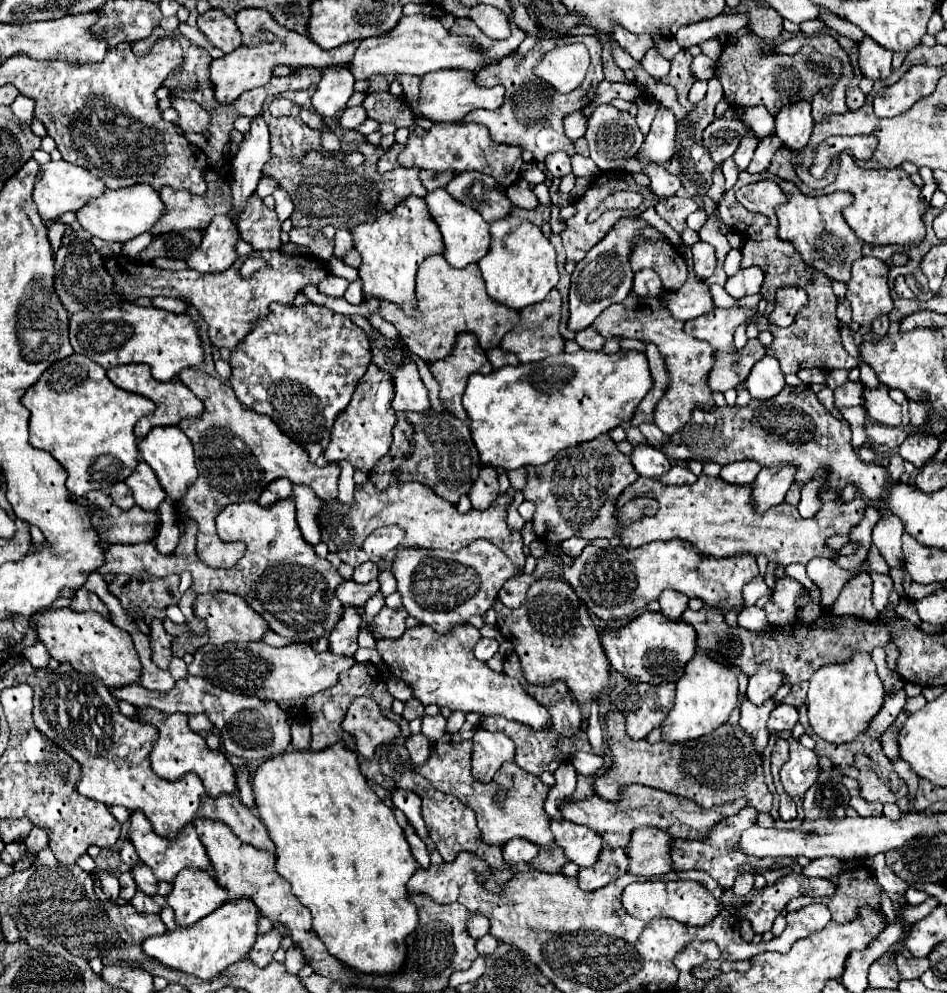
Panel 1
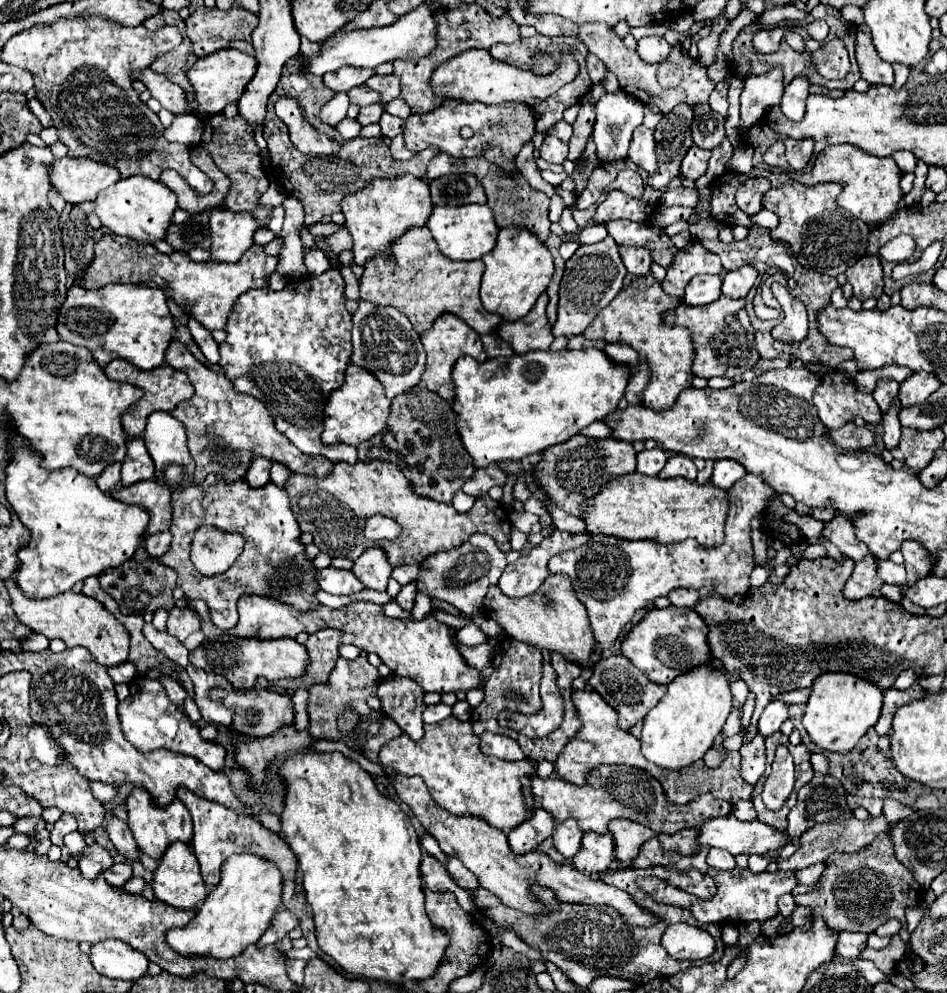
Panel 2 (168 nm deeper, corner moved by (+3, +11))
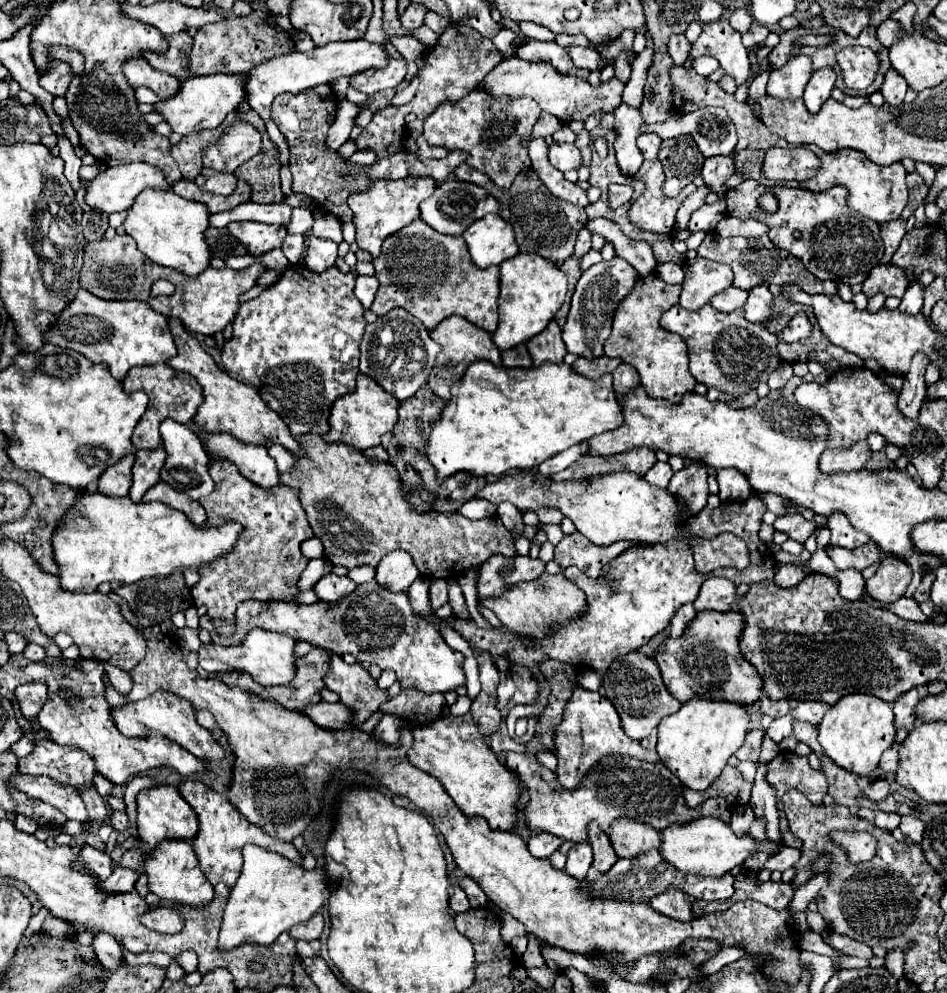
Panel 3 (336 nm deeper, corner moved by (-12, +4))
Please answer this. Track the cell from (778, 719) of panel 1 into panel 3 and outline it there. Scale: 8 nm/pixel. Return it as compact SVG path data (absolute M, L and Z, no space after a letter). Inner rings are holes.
M784 715L784 717L778 717L778 719L772 721L772 725L766 729L766 735L774 743L780 743L788 735L792 735L792 729L794 729L794 719L790 715Z

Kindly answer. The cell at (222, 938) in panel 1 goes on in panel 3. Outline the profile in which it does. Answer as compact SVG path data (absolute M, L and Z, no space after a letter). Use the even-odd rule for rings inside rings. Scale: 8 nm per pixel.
M256 845L244 847L244 865L224 907L218 949L232 951L242 943L272 945L282 931L308 921L328 901L328 879L320 871L306 871L278 853Z

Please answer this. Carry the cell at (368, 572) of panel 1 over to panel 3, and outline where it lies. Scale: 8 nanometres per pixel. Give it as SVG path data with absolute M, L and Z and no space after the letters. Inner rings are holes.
M392 551L376 567L376 583L392 593L408 591L408 587L418 577L418 569L412 563L412 557L404 551Z

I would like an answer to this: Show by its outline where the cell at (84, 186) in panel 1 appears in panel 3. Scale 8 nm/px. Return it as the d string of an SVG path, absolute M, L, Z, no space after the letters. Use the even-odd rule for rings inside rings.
M126 163L126 165L116 165L116 167L108 167L104 171L98 171L98 175L92 181L88 181L84 199L96 211L116 213L116 211L126 211L132 205L134 197L140 191L144 191L146 187L168 189L170 185L166 183L162 171L156 171L156 167L150 167L148 163Z

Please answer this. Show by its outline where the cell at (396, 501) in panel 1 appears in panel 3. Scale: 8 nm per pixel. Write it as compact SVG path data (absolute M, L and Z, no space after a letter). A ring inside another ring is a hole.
M316 435L298 439L298 443L306 449L308 459L296 459L292 471L282 473L280 481L298 489L314 537L324 543L326 557L334 565L344 565L346 569L360 565L376 567L386 553L402 549L412 556L420 575L458 579L466 569L478 567L492 553L516 555L514 537L500 519L472 521L460 513L420 513L408 503L400 475L390 463L370 461L348 445L328 445L324 439L316 439Z

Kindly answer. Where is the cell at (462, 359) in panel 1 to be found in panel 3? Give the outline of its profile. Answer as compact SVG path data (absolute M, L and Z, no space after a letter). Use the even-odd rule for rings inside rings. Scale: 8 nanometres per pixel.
M450 317L446 319L444 323L440 323L440 327L436 327L436 331L430 333L432 339L436 343L442 343L442 351L438 355L438 363L436 363L436 371L432 371L432 375L428 377L428 385L430 389L444 401L448 401L452 395L450 395L450 387L462 379L464 371L468 369L468 365L472 361L478 361L478 359L486 359L490 363L494 363L496 367L502 367L502 359L500 359L500 349L492 343L492 335L472 323L468 323L466 319L462 317Z

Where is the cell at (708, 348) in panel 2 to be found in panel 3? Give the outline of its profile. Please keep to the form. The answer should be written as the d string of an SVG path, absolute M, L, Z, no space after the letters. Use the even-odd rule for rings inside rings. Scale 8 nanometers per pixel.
M674 305L662 315L660 323L664 329L686 339L690 373L696 377L696 381L716 387L728 395L742 395L754 389L758 383L768 381L768 375L780 365L776 349L780 337L766 331L762 323L748 323L742 309L720 313L712 305L704 305L700 311L688 311Z

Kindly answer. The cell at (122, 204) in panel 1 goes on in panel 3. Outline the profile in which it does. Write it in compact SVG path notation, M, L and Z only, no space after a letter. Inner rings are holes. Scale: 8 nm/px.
M144 189L128 209L124 229L136 241L138 249L152 261L182 271L186 275L198 275L210 261L208 245L204 243L204 229L208 227L208 209L202 203L182 199L172 189Z

